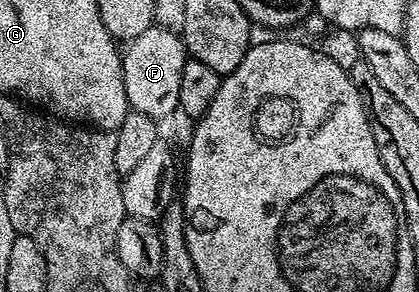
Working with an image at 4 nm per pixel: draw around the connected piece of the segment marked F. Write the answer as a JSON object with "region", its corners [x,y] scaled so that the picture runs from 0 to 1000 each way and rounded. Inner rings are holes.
{"region":[[[368,82],[351,96],[351,110],[315,130],[289,188],[294,301],[310,366],[372,411],[389,411],[401,390],[420,394],[427,377],[427,288],[444,205],[439,127],[399,96]]]}

